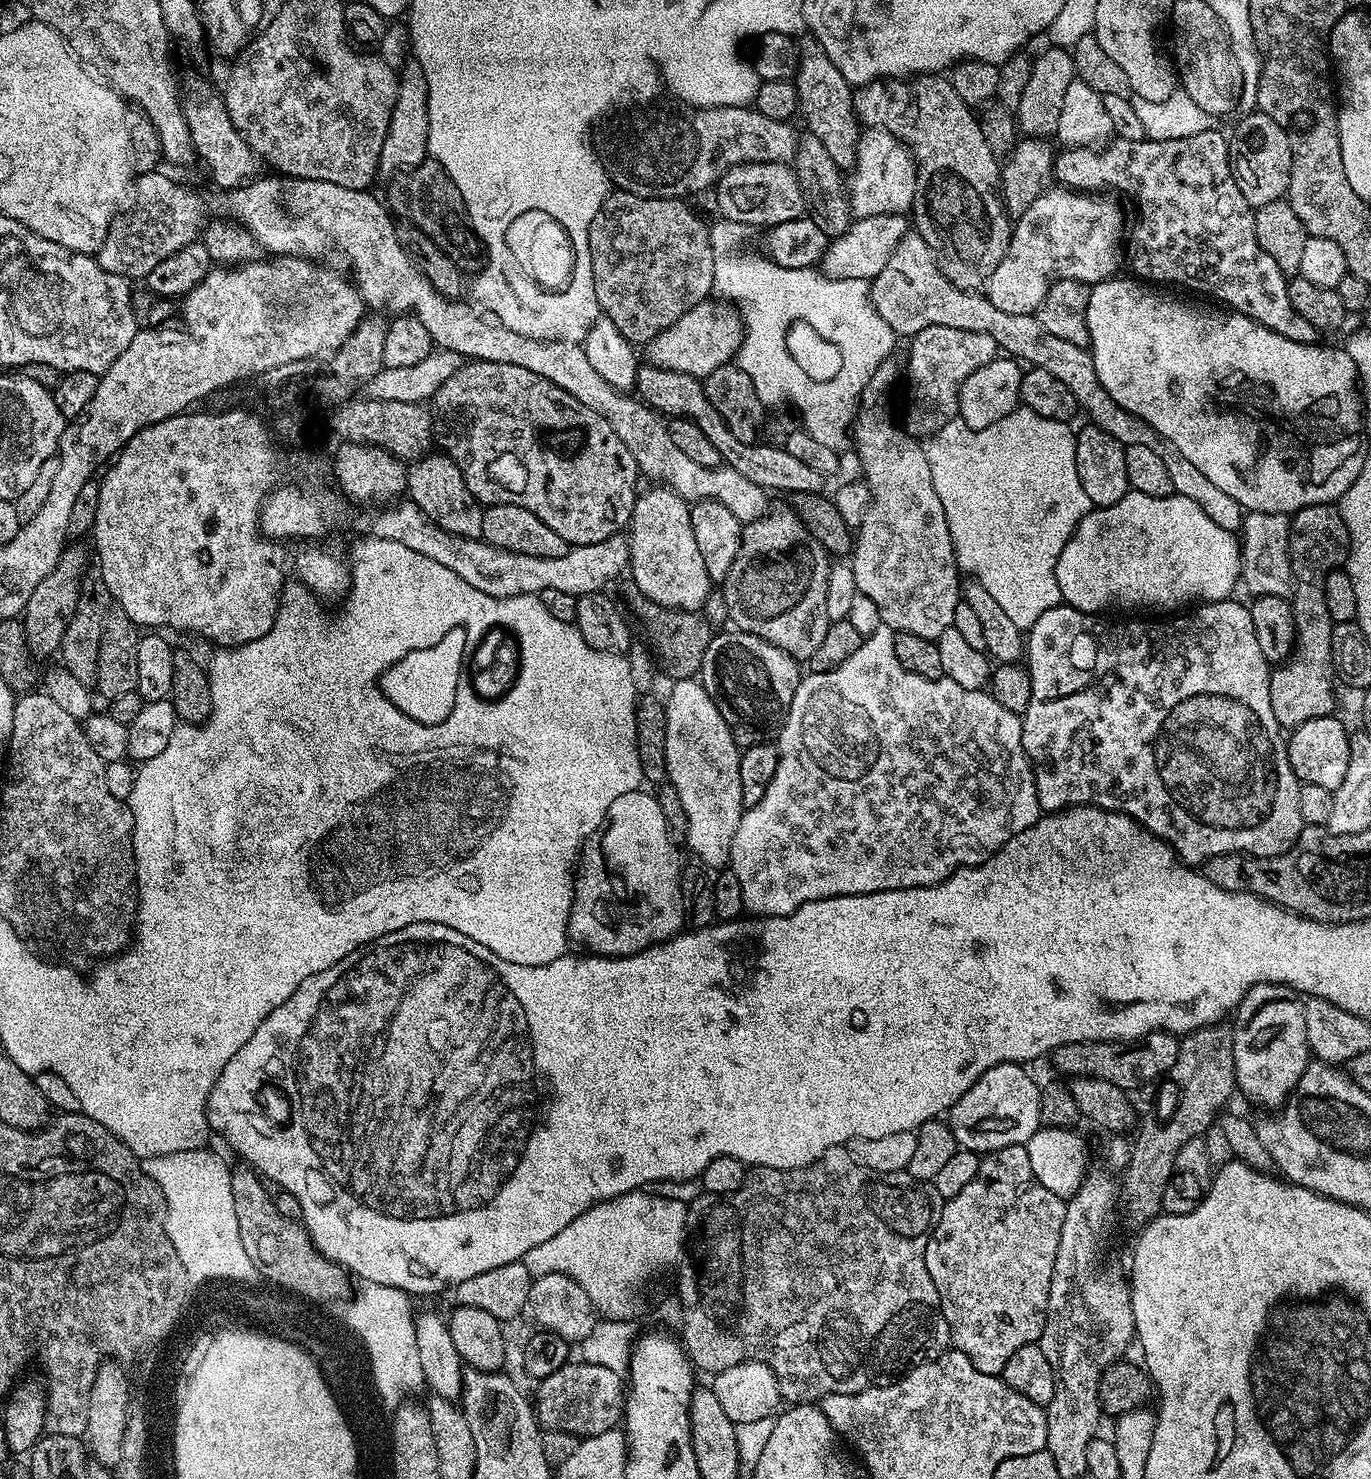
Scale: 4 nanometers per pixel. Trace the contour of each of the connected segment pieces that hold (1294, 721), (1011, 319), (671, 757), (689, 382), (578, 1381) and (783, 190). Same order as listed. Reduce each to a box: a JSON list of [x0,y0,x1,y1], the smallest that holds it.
[[1270,503,1348,730],[870,231,1244,532],[664,679,745,870],[636,363,826,493],[534,1363,625,1438],[714,163,807,228]]

